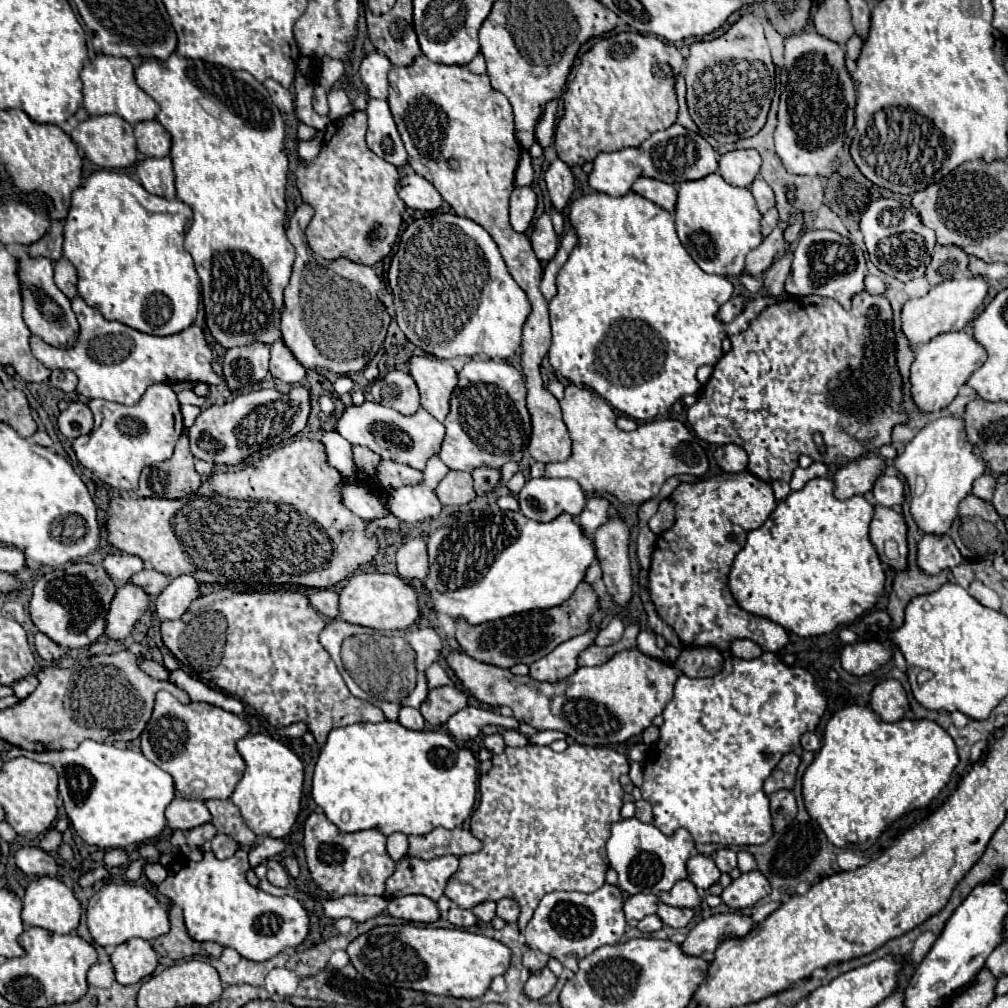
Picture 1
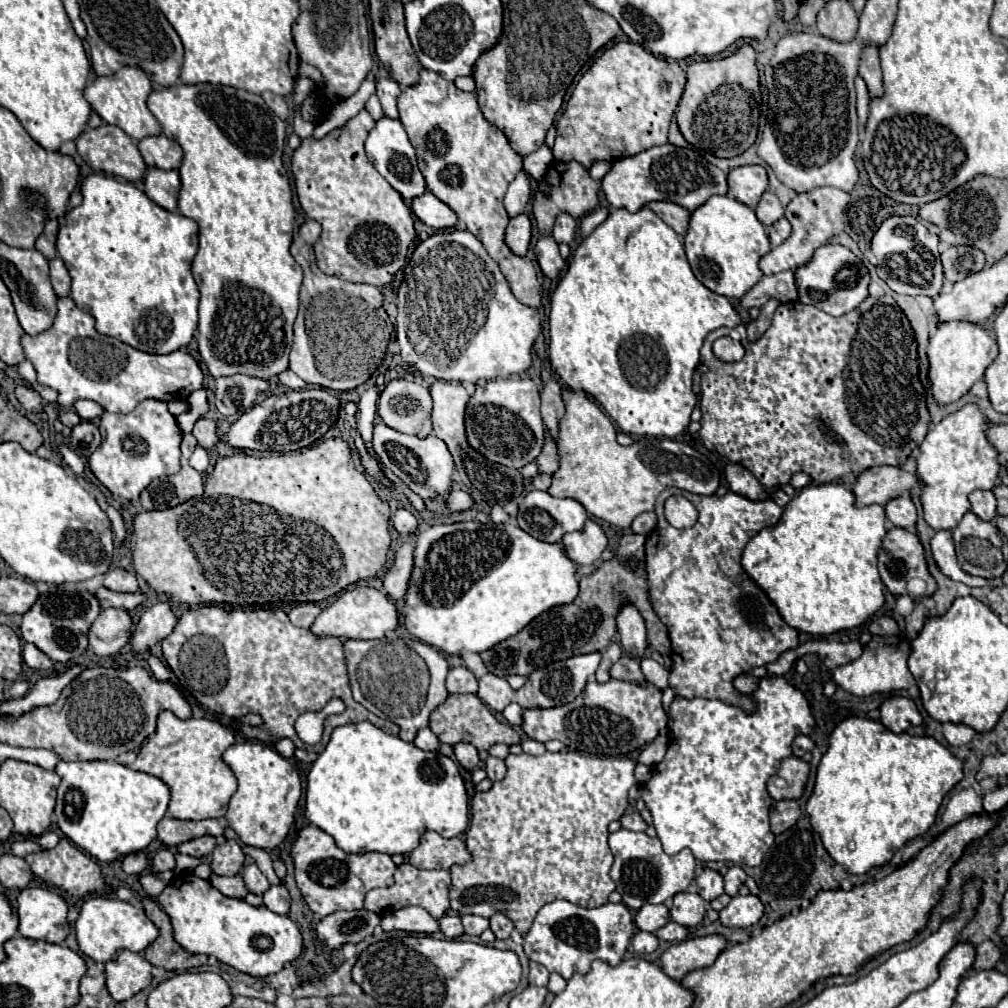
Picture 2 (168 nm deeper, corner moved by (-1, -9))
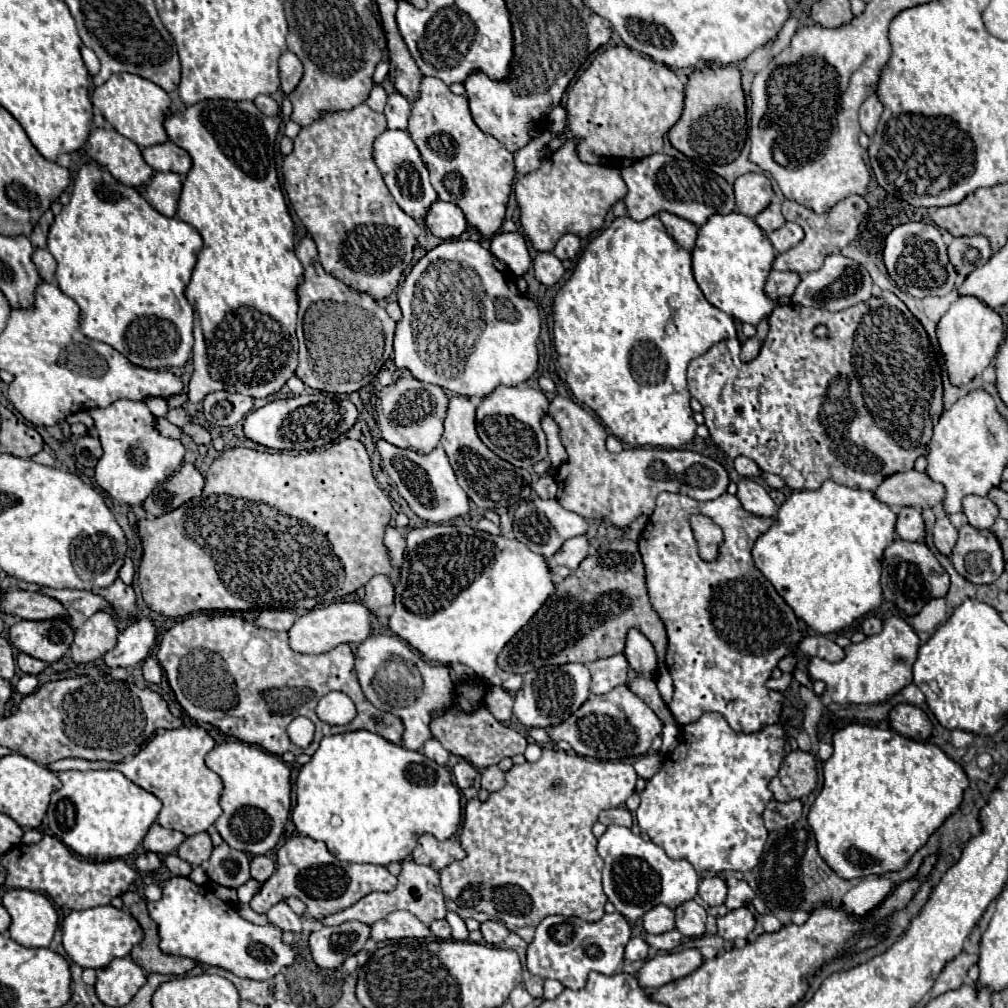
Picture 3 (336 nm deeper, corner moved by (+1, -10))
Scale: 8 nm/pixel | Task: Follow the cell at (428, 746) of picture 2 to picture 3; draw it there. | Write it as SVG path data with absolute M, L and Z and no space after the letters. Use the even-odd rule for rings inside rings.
M430 738L430 740L424 744L422 752L424 752L430 760L434 760L434 762L438 762L438 764L442 764L442 766L446 766L448 756L450 756L450 752L444 750L444 746L442 746L436 738Z

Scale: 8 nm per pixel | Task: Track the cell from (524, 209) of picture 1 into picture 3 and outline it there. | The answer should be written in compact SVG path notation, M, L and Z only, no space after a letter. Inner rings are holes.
M500 232L492 238L490 242L490 252L504 262L512 274L522 276L528 266L530 266L530 254L528 254L528 246L526 240L520 232Z

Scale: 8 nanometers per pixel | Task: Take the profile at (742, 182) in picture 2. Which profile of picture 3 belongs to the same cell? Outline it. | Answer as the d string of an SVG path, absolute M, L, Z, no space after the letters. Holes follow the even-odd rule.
M742 174L734 182L738 212L746 216L760 214L772 202L772 186L764 174Z

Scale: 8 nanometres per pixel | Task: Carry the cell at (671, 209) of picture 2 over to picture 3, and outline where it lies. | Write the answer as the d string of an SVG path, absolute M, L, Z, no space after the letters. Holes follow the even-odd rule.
M658 212L658 218L662 220L662 224L666 226L666 232L686 250L692 250L696 236L698 236L698 226L676 216L670 212Z

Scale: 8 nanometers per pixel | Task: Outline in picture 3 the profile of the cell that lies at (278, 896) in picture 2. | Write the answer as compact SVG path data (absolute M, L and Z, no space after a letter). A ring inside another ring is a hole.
M278 902L274 904L268 912L266 912L268 920L278 926L280 930L292 930L292 932L300 932L302 930L302 920L296 916L296 912L286 904L286 902Z

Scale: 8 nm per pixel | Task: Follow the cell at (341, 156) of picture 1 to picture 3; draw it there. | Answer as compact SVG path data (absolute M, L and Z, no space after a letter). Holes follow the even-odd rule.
M360 104L348 112L324 116L322 120L302 128L294 138L292 154L288 154L282 164L286 194L294 212L318 246L318 260L322 268L350 288L370 294L374 300L386 298L396 290L402 272L412 262L412 250L416 246L416 238L422 232L418 222L414 222L414 218L402 212L402 208L394 202L378 166L374 164L372 142L384 130L384 114L370 110L366 104Z

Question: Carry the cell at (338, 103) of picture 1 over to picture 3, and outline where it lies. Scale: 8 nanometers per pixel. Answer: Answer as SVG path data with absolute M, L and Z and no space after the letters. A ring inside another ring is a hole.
M284 54L280 58L280 82L286 94L290 94L298 86L298 82L302 80L302 74L304 74L304 68L296 54Z

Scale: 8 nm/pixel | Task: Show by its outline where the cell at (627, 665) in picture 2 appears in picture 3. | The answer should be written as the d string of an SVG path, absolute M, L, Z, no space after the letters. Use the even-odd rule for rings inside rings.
M636 676L636 678L628 684L628 688L630 688L636 696L640 696L640 698L656 712L656 716L658 716L662 722L672 722L672 720L674 720L672 714L670 714L670 710L668 710L668 706L662 702L662 698L660 698L660 694L658 694L654 680L650 680L650 678L646 680L646 678L642 678L642 676Z

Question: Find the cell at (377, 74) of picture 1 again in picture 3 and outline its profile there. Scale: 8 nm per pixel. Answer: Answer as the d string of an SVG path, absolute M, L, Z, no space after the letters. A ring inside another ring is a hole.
M398 92L388 94L388 102L386 102L386 108L384 108L384 116L388 120L388 128L406 130L408 114L410 114L410 100L404 98Z

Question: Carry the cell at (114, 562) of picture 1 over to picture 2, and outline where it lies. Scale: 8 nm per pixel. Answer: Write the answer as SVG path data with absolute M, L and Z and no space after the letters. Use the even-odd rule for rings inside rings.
M114 569L106 573L104 587L110 591L120 591L120 593L136 593L138 581L136 581L136 575L128 573L126 569Z

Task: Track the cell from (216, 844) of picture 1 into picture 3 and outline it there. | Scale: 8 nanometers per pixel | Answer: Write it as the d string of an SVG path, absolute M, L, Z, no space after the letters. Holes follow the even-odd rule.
M224 842L214 848L212 856L206 862L206 872L216 884L238 888L250 878L250 860L244 852L234 850Z

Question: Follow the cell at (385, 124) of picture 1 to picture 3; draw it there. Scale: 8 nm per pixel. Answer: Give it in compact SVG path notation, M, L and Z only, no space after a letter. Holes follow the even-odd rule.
M384 130L376 140L374 140L374 150L372 150L374 162L378 166L378 170L384 176L384 182L390 190L390 194L394 196L394 200L398 202L398 206L412 216L414 220L424 220L424 214L428 210L428 206L438 198L436 190L432 188L430 180L428 180L428 170L422 162L422 156L416 148L416 144L412 142L410 134L406 130Z

